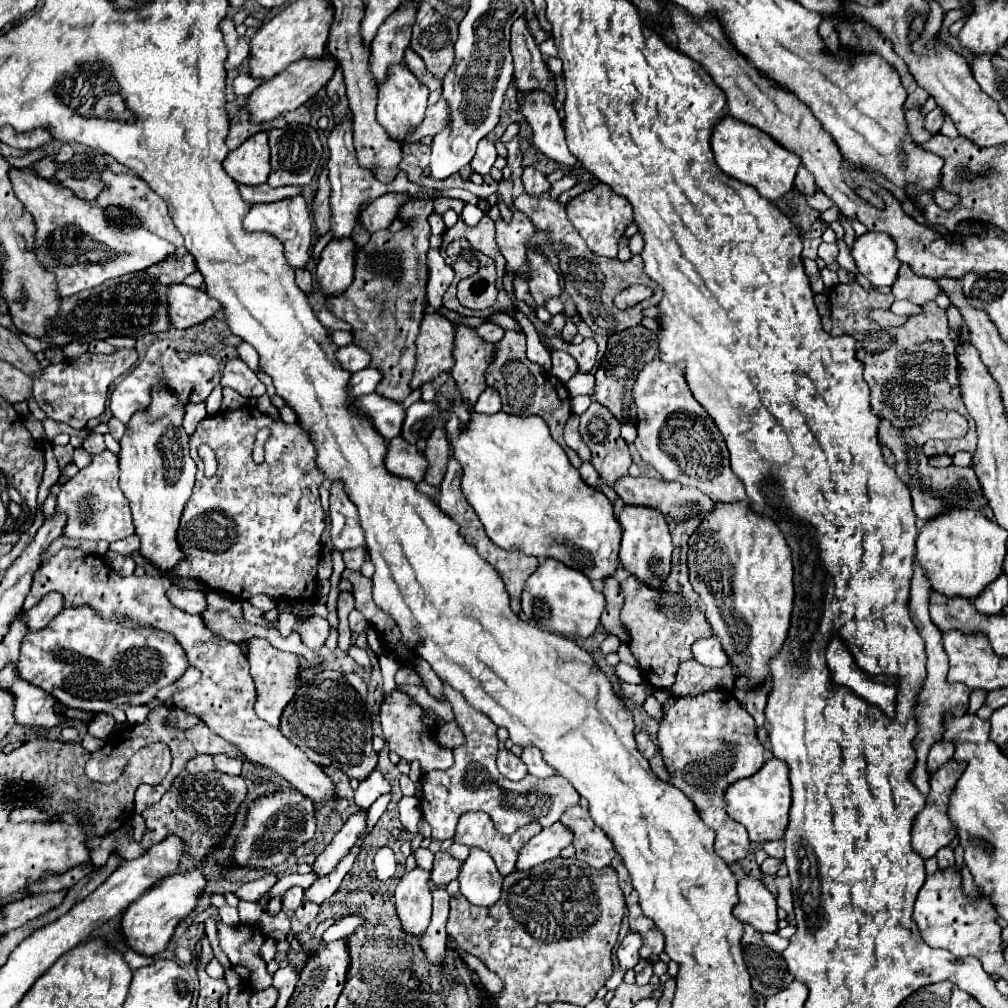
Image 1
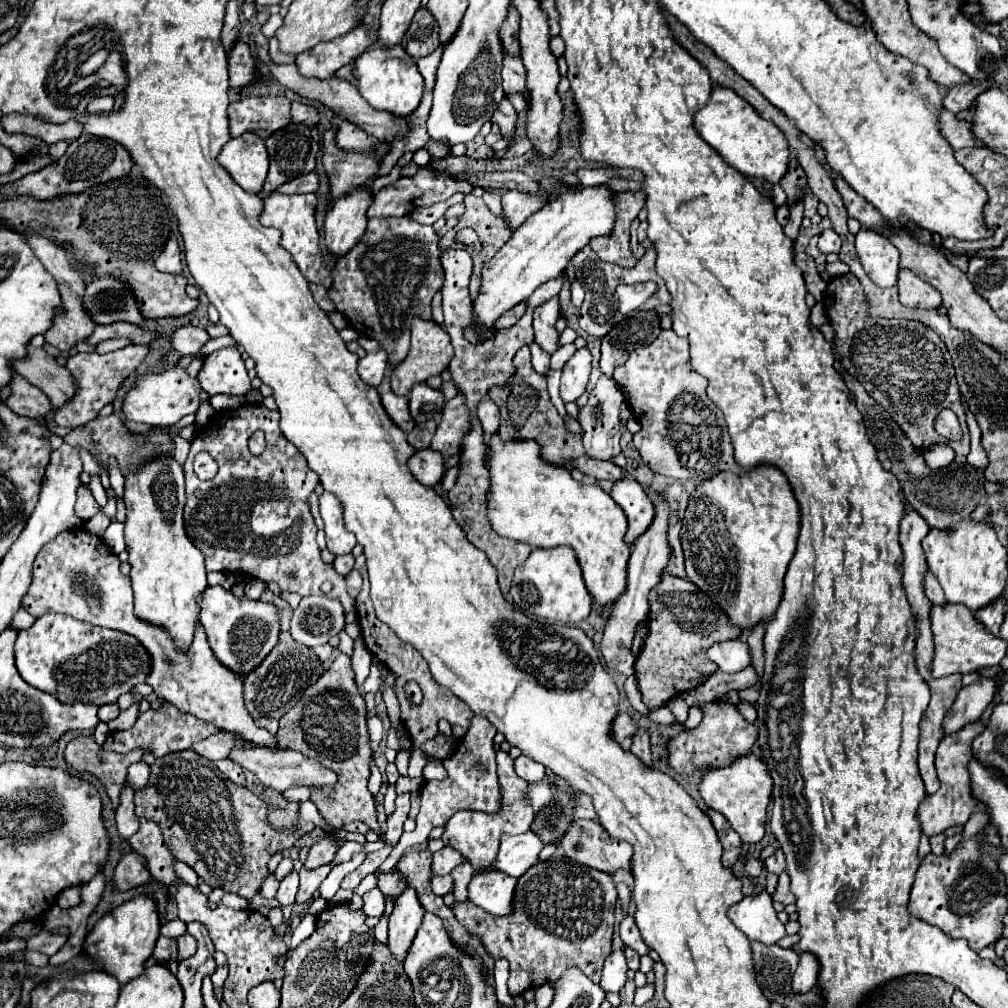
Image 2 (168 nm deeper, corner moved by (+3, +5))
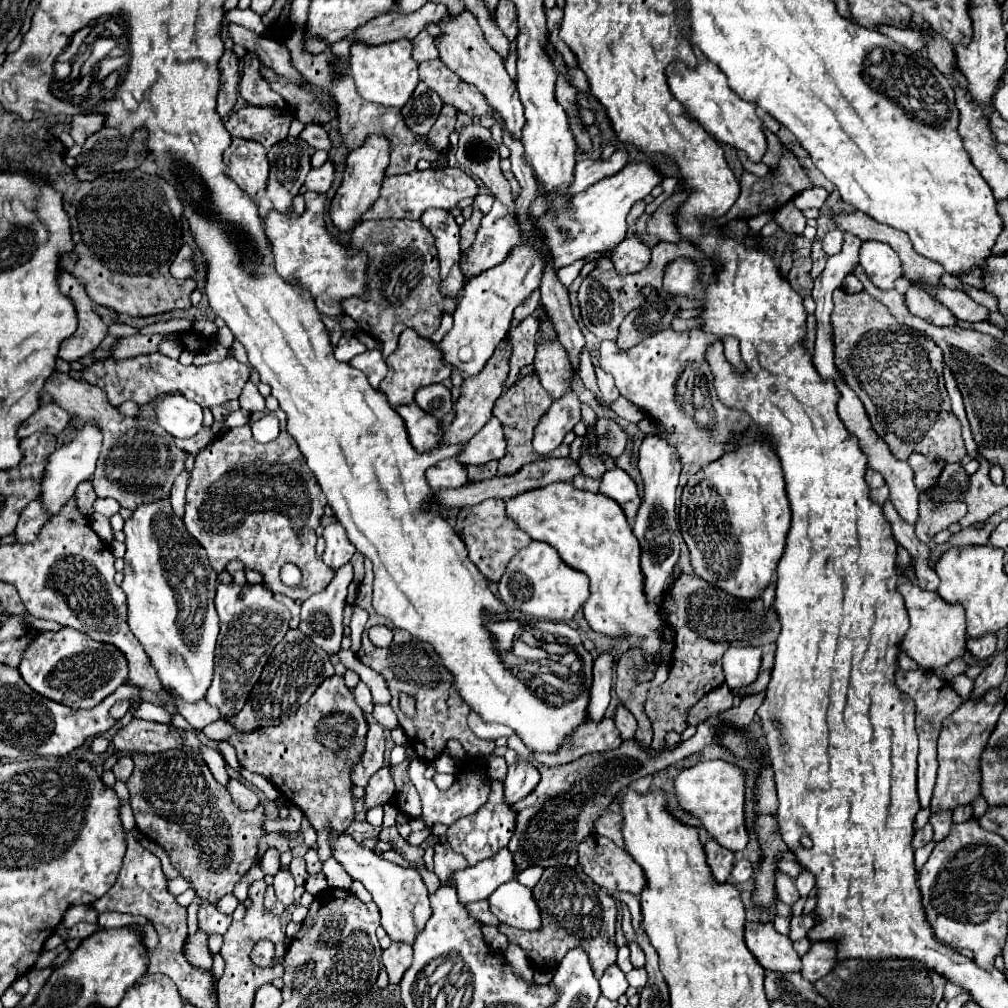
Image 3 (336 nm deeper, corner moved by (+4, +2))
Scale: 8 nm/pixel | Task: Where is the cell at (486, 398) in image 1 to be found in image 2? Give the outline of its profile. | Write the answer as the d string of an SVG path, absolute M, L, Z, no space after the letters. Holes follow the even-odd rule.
M483 400L477 406L477 416L479 416L479 422L483 426L483 434L485 434L483 442L485 442L485 446L489 446L491 434L495 434L499 430L499 408L491 400Z

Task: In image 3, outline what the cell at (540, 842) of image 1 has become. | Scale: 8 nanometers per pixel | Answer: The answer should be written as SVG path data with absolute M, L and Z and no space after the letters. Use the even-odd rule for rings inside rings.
M502 847L496 855L480 861L478 865L454 873L448 883L458 887L460 903L470 903L486 899L496 887L512 879L516 879L514 855L508 847Z

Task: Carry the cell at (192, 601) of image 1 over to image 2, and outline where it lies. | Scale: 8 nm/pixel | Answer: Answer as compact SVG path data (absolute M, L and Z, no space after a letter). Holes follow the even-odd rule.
M223 586L207 588L201 600L203 600L199 602L201 624L205 626L207 640L215 658L219 658L219 662L223 662L223 666L227 666L229 670L247 676L251 670L255 670L255 666L259 666L259 662L263 662L263 658L279 642L281 624L279 624L277 606L273 602L251 600L247 596L237 598L233 592L225 590Z

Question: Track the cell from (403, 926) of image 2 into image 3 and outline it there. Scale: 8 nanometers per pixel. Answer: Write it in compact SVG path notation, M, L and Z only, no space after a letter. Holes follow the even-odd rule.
M392 941L390 947L382 951L382 963L386 965L390 983L398 983L404 971L412 965L412 945L404 941Z

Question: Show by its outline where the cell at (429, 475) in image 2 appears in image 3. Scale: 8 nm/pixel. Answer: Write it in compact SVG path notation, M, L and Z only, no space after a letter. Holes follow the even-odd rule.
M456 457L444 459L438 465L432 465L426 471L426 481L430 485L432 491L440 491L440 489L456 489L466 485L468 477L466 477L466 469L460 465L460 461Z

